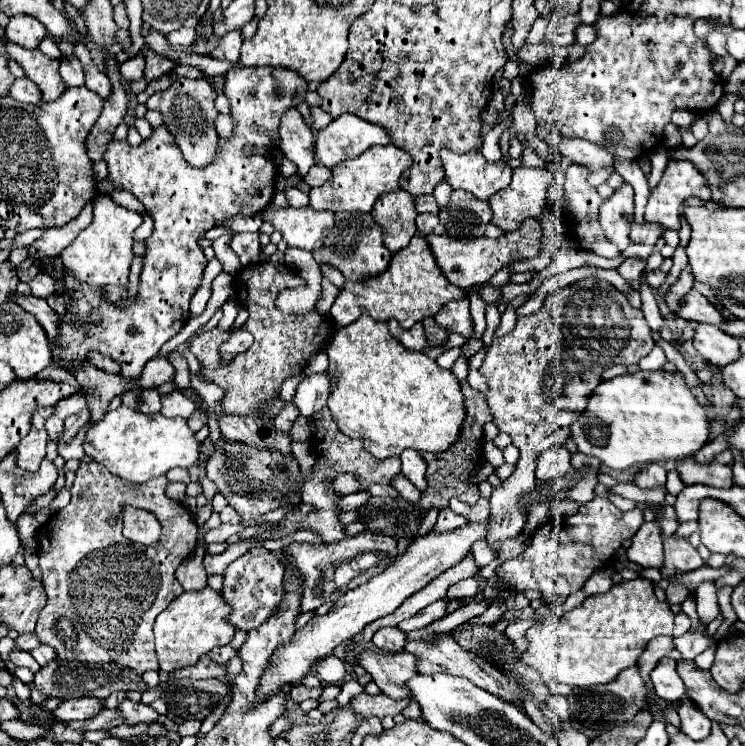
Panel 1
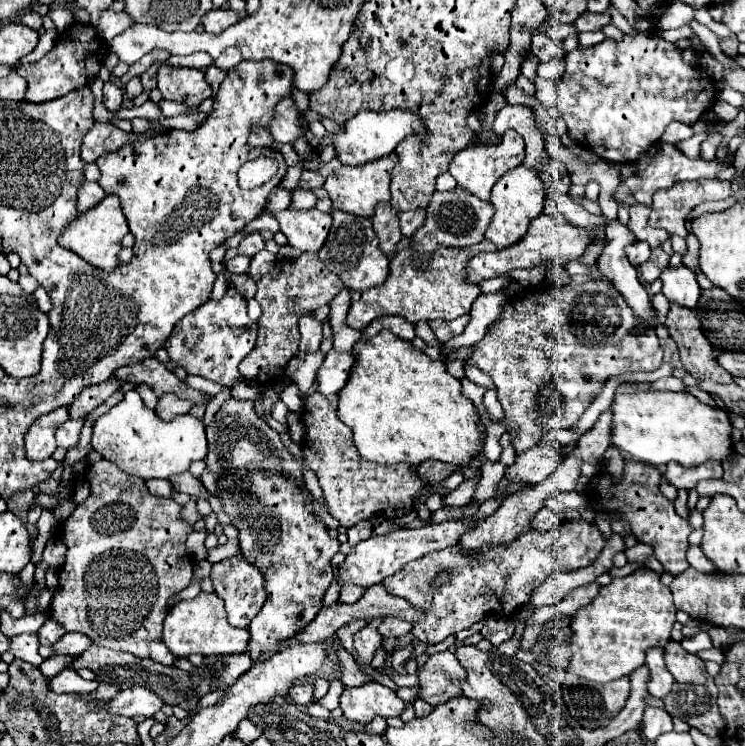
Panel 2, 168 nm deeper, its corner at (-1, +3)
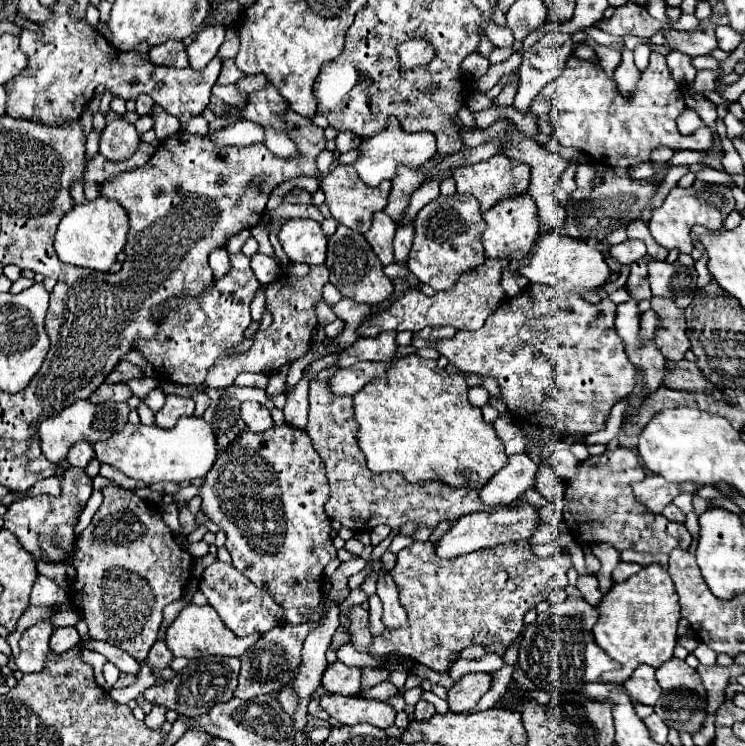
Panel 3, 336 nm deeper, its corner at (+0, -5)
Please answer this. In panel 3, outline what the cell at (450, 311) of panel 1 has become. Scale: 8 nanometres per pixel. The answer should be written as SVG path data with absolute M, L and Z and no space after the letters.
M425 327L421 331L417 331L413 335L413 347L421 349L421 347L435 347L435 341L439 339L447 339L447 337L453 337L457 333L457 329L453 327Z

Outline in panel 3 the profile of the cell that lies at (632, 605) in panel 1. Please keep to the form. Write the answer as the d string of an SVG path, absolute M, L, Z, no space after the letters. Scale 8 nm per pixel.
M651 563L627 581L615 583L597 609L599 621L593 627L593 635L597 645L621 663L617 682L624 683L643 663L657 669L673 657L673 649L677 645L677 623L681 619L679 597L669 573L659 563Z

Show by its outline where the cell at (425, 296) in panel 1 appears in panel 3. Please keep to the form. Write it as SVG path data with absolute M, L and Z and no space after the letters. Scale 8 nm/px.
M487 259L479 269L465 273L459 277L453 289L435 293L433 297L423 295L419 289L405 291L403 297L399 297L391 307L387 307L383 313L377 313L375 317L369 317L361 327L361 337L377 337L383 331L421 331L423 327L445 327L451 325L455 329L481 329L485 319L497 309L497 305L505 299L505 291L501 287L501 275L509 267L507 259Z

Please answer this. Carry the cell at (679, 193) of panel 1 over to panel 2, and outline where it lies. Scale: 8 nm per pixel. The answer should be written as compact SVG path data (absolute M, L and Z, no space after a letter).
M682 181L686 185L686 197L678 201L680 183L667 189L660 189L652 197L652 213L648 217L648 225L662 227L668 233L676 233L686 237L686 215L698 205L698 181Z

